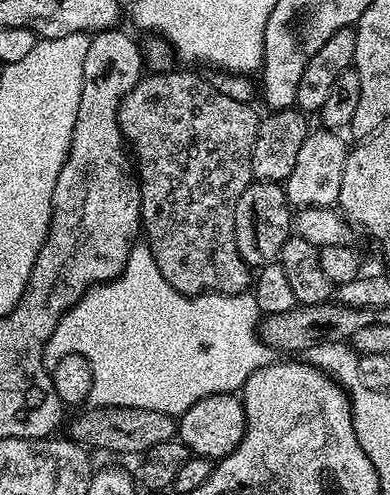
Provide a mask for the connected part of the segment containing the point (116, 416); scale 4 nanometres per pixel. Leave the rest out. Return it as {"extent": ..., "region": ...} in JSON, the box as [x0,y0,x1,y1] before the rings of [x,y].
{"extent":[68,405,175,455],"region":[[[118,405],[93,407],[88,411],[90,413],[81,413],[73,422],[72,420],[68,422],[68,425],[70,424],[68,436],[78,445],[88,447],[90,450],[106,449],[109,453],[140,455],[155,447],[155,443],[167,443],[175,437],[175,421],[167,413]]]}

